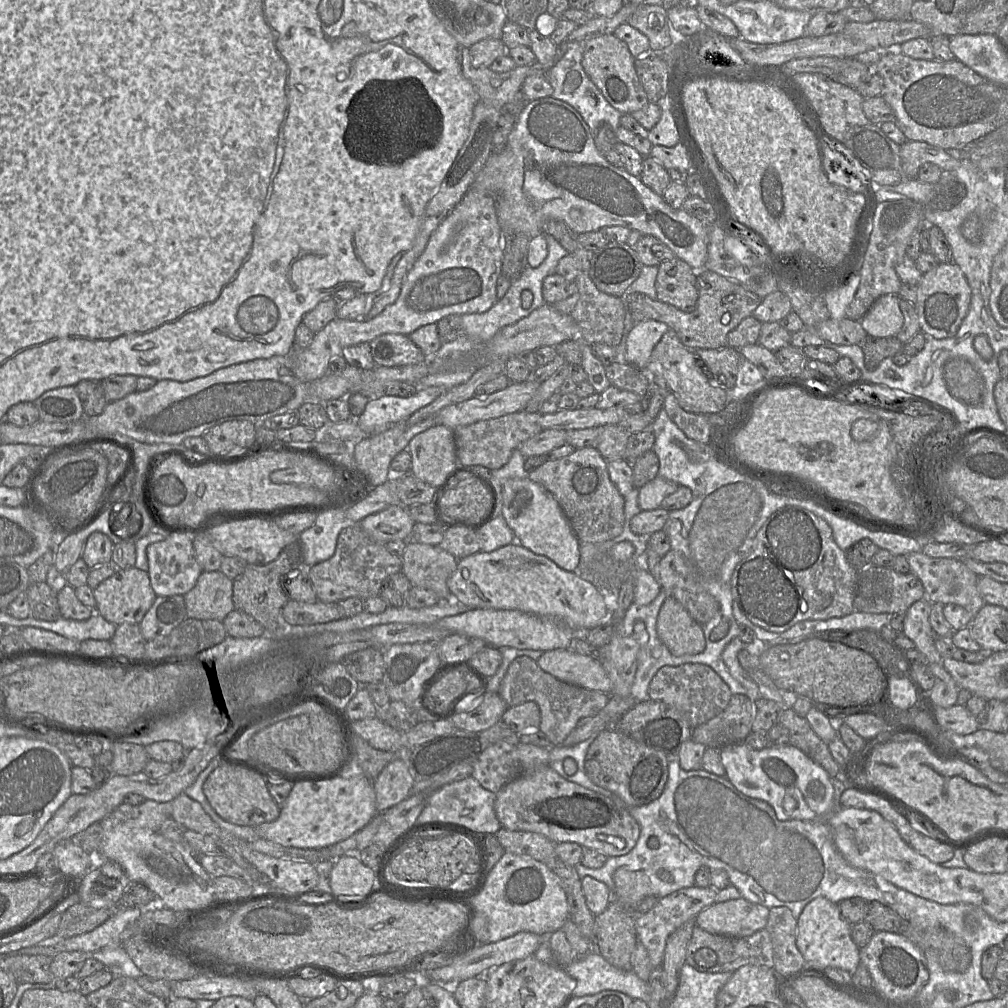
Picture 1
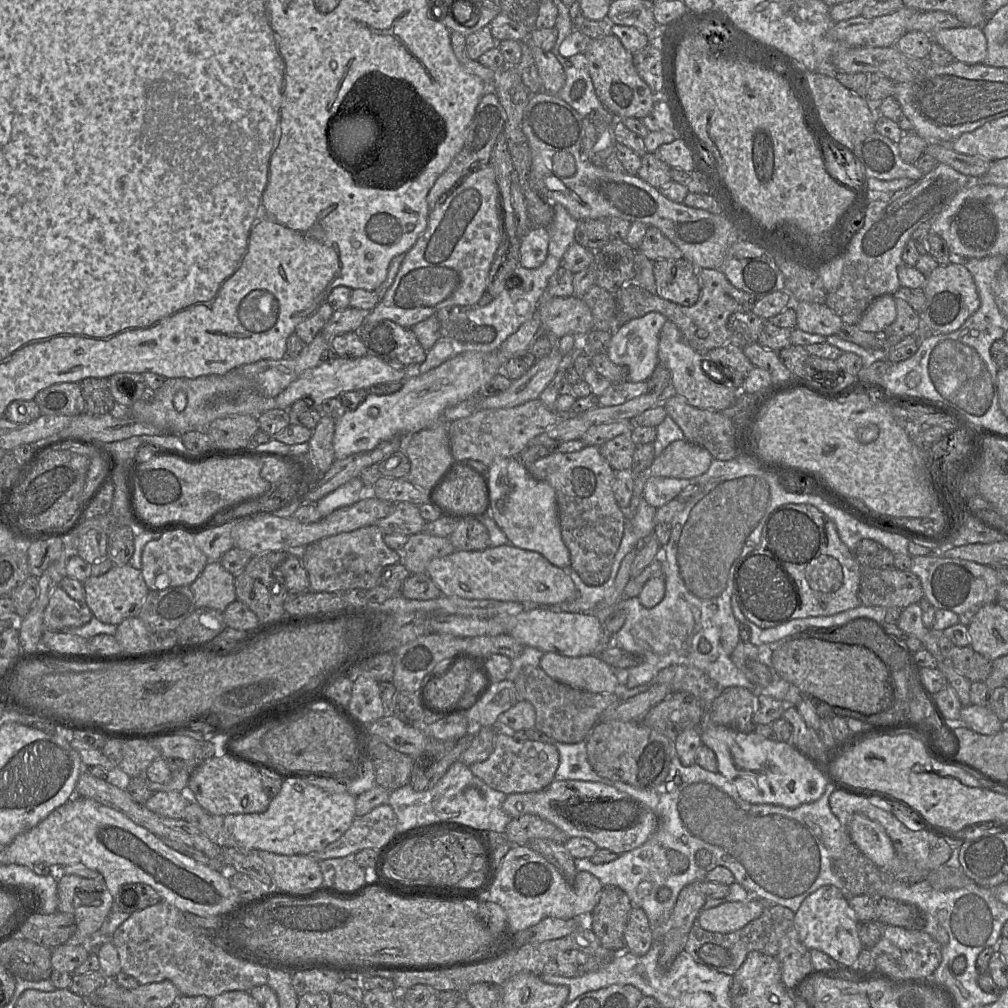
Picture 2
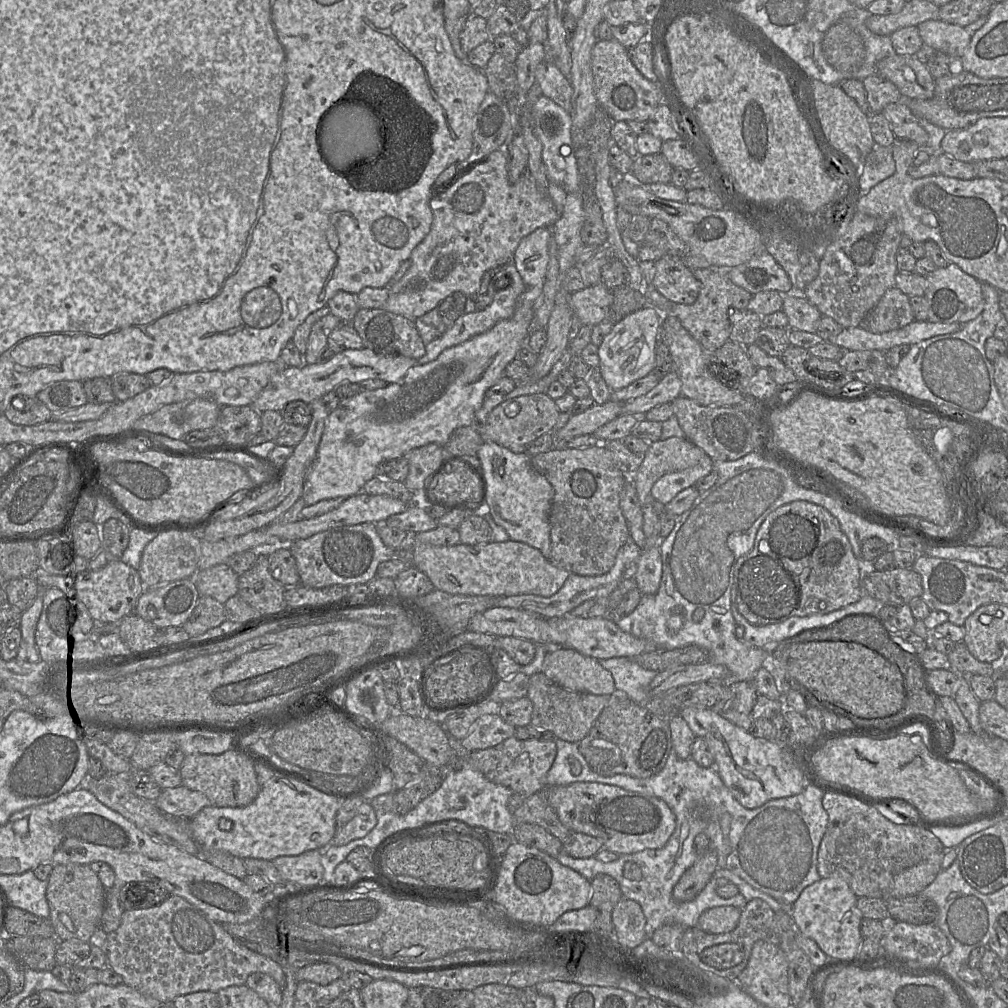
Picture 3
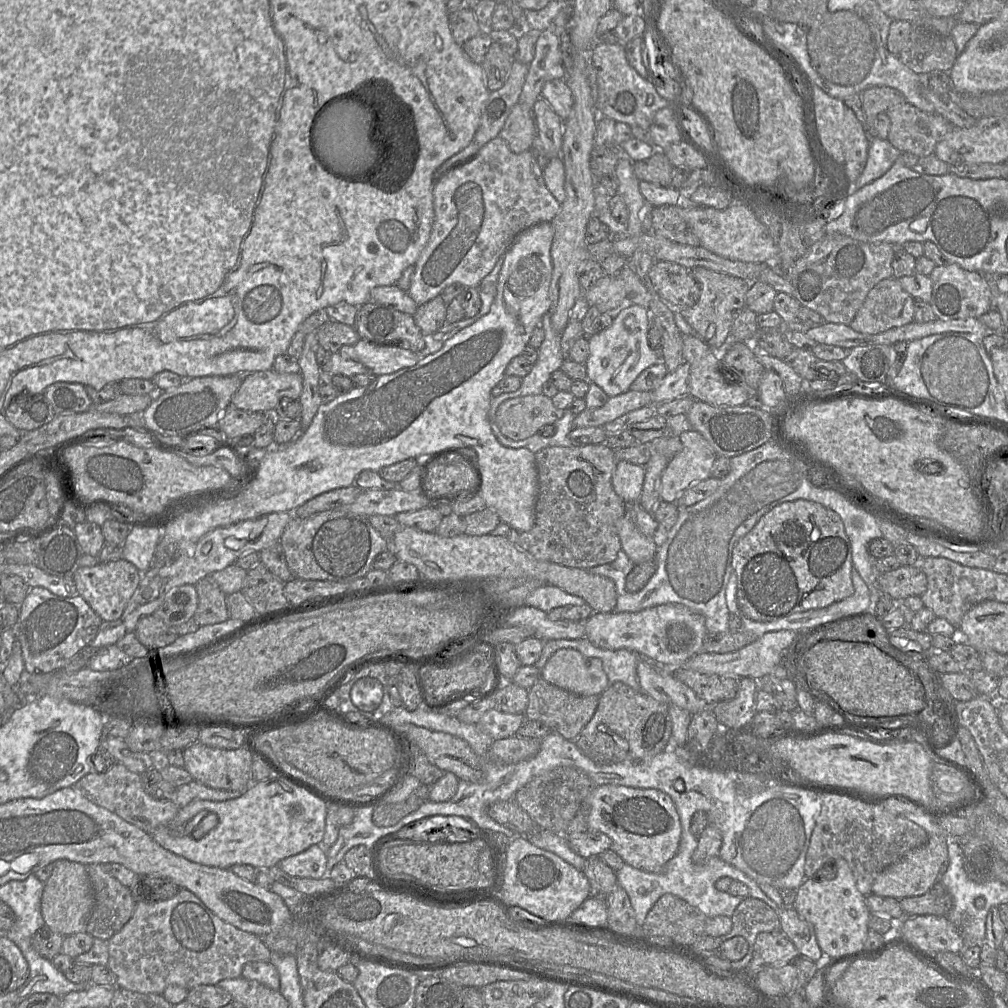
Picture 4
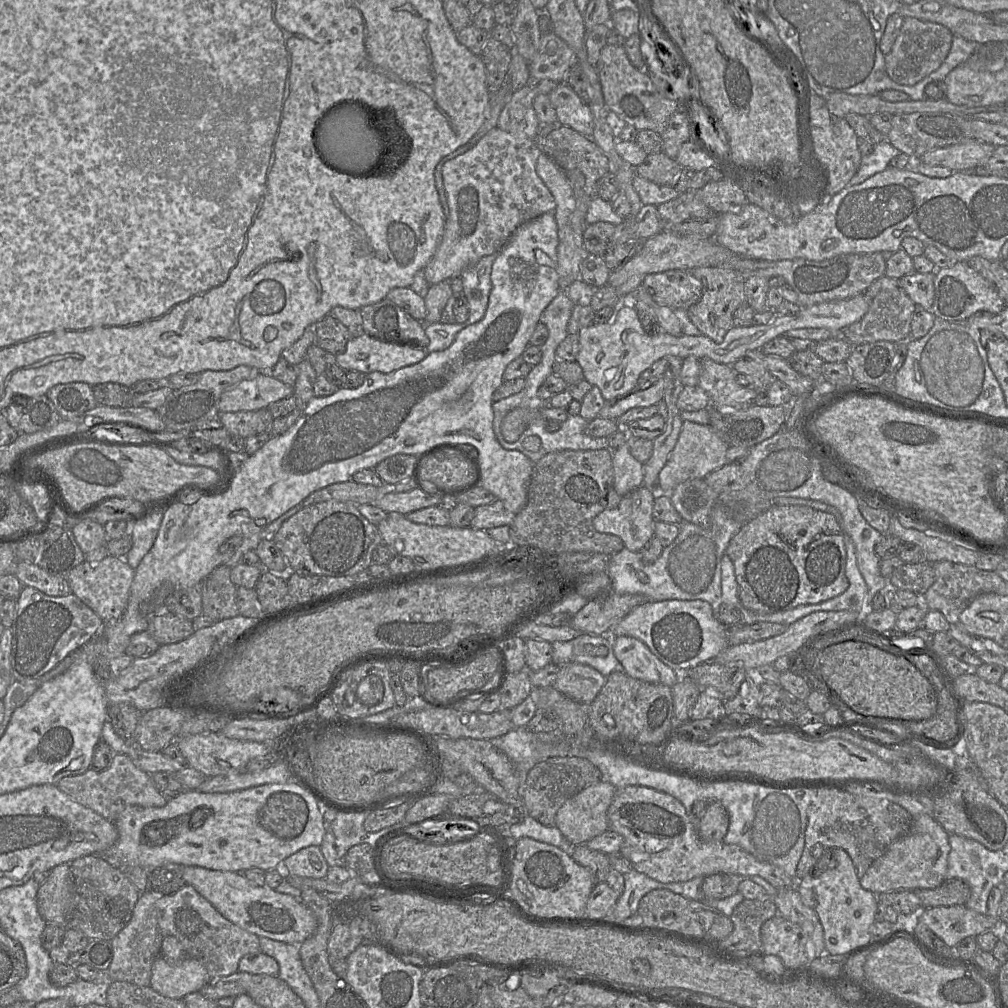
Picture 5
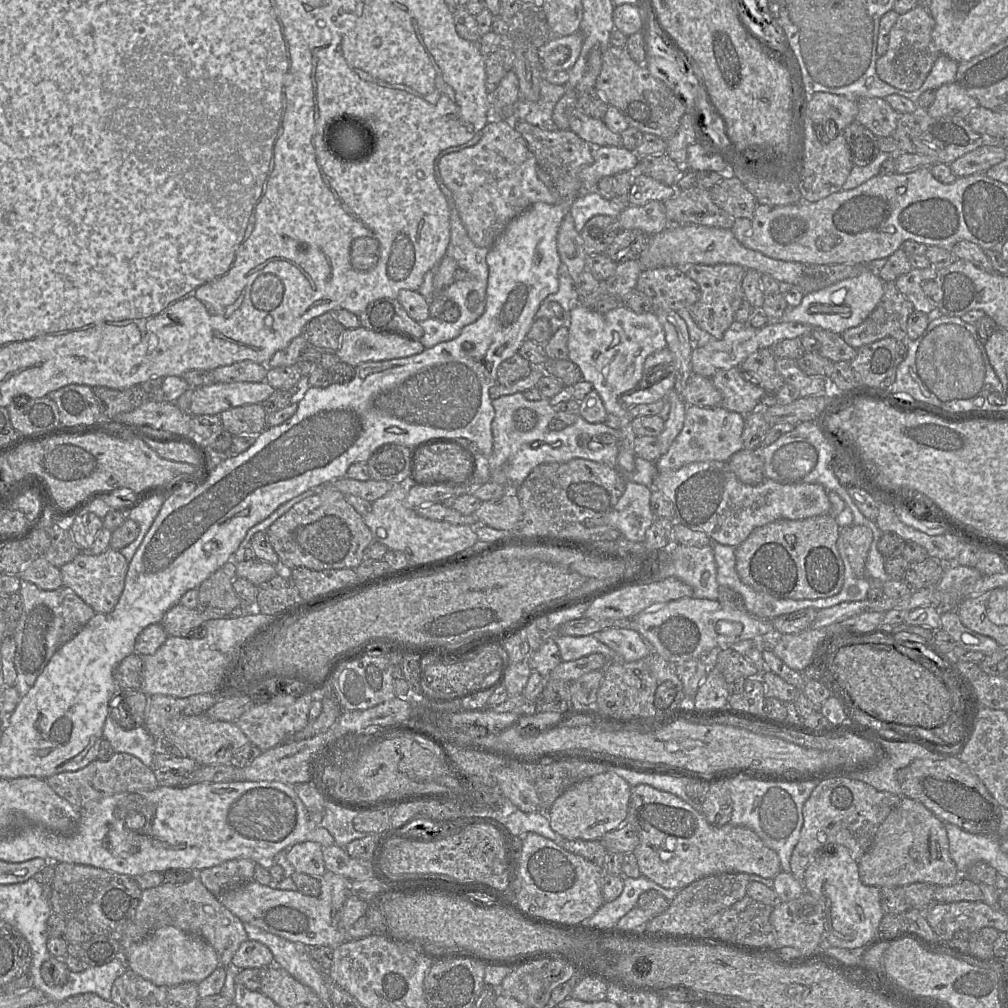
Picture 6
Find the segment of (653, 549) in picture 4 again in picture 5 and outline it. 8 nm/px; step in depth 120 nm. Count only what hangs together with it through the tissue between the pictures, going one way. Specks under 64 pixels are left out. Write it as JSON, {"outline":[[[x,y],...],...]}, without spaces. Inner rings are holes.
{"outline":[[[641,486],[622,497],[619,505],[610,510],[604,510],[593,519],[593,527],[600,533],[618,536],[627,550],[640,552],[654,535],[654,518],[652,516],[656,492]]]}

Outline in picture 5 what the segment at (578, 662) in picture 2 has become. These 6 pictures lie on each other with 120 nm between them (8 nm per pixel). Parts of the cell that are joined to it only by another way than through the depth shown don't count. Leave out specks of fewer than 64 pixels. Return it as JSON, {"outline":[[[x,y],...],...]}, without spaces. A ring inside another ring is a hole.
{"outline":[[[567,663],[560,670],[553,687],[565,696],[591,704],[606,682],[606,677],[588,665]]]}

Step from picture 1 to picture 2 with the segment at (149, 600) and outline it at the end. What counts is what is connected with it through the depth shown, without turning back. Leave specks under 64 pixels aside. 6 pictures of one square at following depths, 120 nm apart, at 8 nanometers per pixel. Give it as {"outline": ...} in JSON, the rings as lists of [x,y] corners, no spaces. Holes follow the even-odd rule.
{"outline":[[[128,565],[113,566],[107,573],[89,577],[83,583],[85,603],[93,616],[104,624],[118,626],[123,620],[137,617],[149,589],[140,570]]]}

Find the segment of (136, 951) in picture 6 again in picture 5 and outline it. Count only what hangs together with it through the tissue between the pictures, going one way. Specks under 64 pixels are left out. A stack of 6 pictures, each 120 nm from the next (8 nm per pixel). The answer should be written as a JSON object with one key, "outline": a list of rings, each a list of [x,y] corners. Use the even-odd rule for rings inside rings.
{"outline":[[[176,937],[163,939],[161,954],[152,966],[150,987],[153,990],[168,998],[183,999],[200,991],[209,981],[206,967],[199,960],[186,957]]]}

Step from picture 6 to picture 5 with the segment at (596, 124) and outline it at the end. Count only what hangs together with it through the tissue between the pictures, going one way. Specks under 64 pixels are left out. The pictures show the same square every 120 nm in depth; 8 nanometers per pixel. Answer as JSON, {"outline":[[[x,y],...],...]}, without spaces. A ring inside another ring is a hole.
{"outline":[[[559,83],[548,96],[562,126],[570,127],[592,138],[594,130],[592,112],[588,104],[569,85]]]}

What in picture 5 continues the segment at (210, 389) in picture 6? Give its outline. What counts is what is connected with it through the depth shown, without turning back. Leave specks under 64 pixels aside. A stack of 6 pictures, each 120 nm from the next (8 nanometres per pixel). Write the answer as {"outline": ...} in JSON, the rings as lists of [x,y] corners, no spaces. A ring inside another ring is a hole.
{"outline":[[[256,372],[251,378],[242,380],[224,391],[219,399],[218,410],[219,413],[226,413],[266,409],[271,403],[288,398],[293,393],[293,386],[275,379],[269,372]]]}

